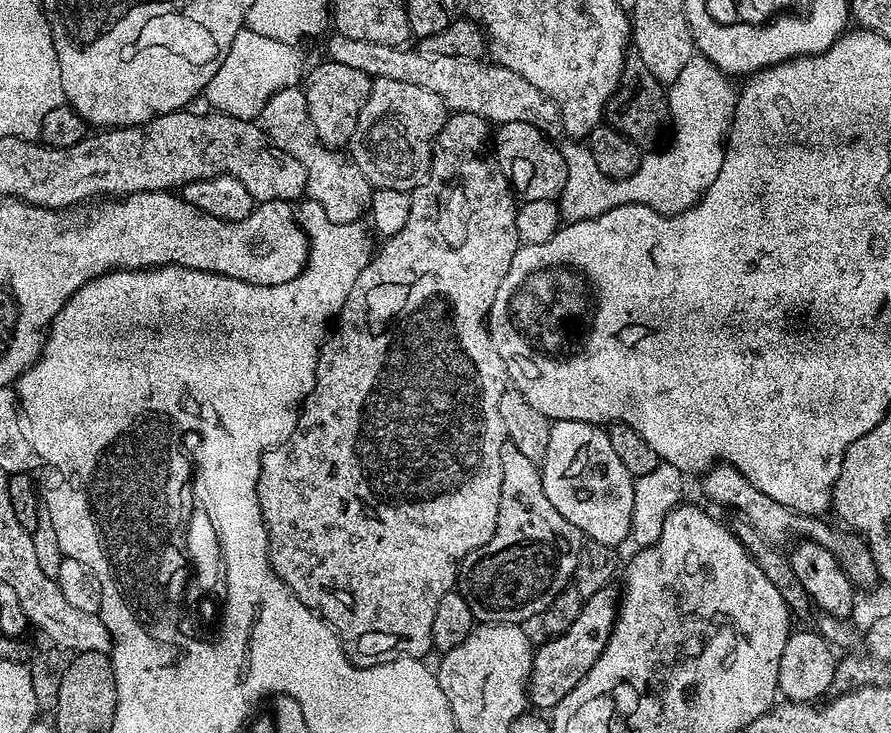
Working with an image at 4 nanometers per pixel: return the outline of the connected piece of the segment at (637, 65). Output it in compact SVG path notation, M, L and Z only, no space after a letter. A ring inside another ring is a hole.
M639 54L629 55L624 61L624 73L619 88L608 102L606 120L611 127L633 140L641 150L652 150L665 143L670 128L668 94L665 85L654 78L650 70L646 70L646 62L642 62Z

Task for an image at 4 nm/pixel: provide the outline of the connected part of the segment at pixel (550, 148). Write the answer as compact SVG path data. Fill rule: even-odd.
M506 122L495 129L494 140L494 155L499 160L513 193L521 201L556 200L562 194L568 173L564 153L552 145L555 143L542 130L530 126L530 122Z

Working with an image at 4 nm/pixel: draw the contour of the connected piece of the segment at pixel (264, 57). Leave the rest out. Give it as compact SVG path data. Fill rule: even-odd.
M241 32L235 36L225 61L205 88L204 98L209 102L207 105L240 120L257 119L274 93L280 89L297 87L303 79L304 69L298 51L293 44Z

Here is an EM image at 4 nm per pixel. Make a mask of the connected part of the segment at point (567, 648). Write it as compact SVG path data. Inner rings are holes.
M609 586L587 597L582 606L582 614L578 614L574 626L570 626L570 630L560 636L545 639L545 644L533 651L528 679L528 698L533 705L537 704L545 710L555 708L558 702L562 702L562 698L566 698L566 694L570 694L570 690L574 690L574 686L578 686L578 682L582 682L582 678L586 678L586 674L590 674L616 624L618 592L614 589Z

